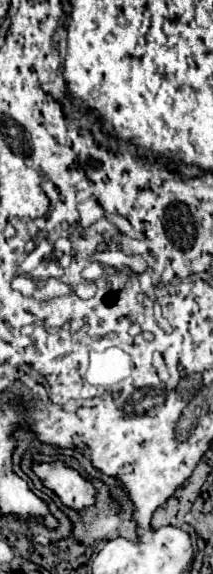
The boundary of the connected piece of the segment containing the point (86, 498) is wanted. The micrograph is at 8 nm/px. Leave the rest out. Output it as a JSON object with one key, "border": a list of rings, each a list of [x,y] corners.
{"border":[[[63,460],[33,462],[31,468],[35,476],[39,476],[43,486],[55,492],[67,508],[81,512],[97,502],[97,490],[93,482],[81,476],[75,468],[67,466]]]}

